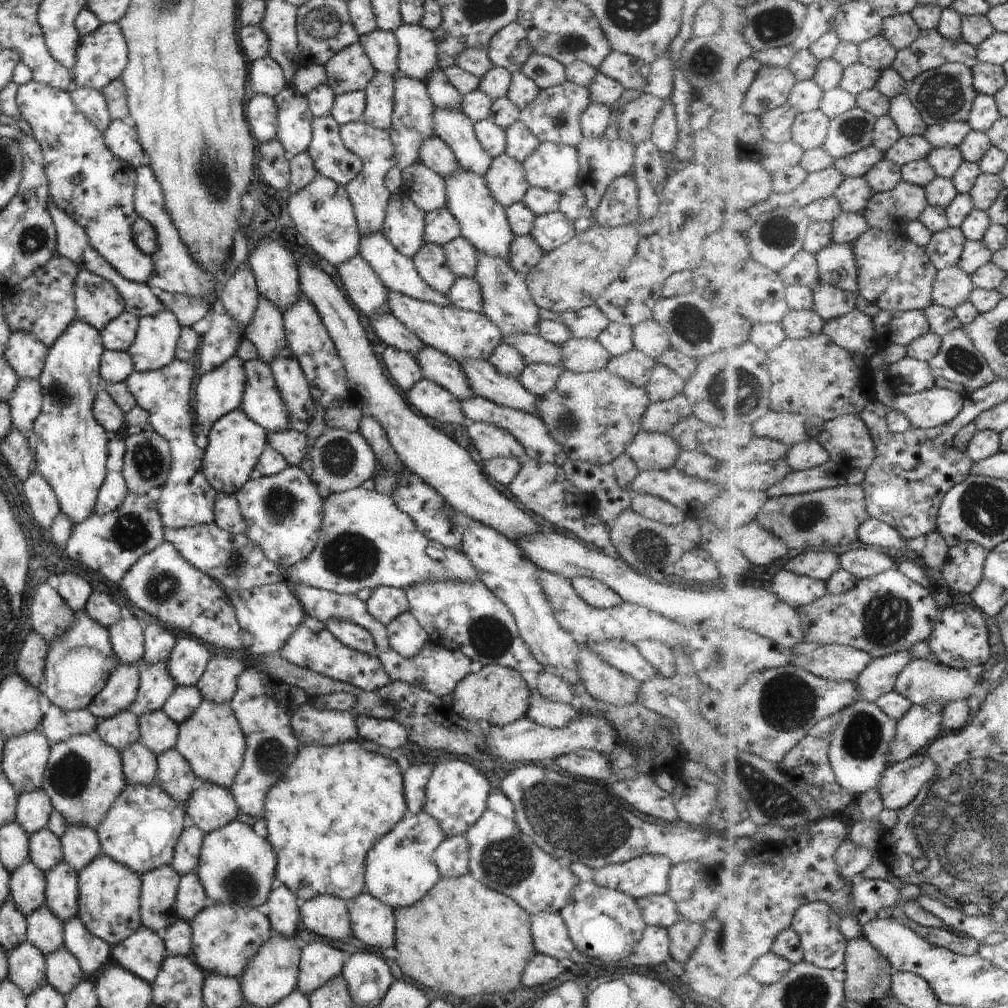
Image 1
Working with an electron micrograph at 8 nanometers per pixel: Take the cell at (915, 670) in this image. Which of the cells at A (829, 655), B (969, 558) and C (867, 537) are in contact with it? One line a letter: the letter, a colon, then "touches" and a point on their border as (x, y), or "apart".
A: apart
B: apart
C: apart

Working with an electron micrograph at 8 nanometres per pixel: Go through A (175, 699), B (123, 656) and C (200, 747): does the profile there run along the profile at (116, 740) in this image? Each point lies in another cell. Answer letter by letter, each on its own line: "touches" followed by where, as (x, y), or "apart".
A: apart
B: apart
C: apart

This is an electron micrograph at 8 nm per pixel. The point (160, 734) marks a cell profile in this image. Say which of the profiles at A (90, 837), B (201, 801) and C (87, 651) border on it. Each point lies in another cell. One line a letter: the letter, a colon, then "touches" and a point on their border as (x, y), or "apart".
A: apart
B: apart
C: apart

